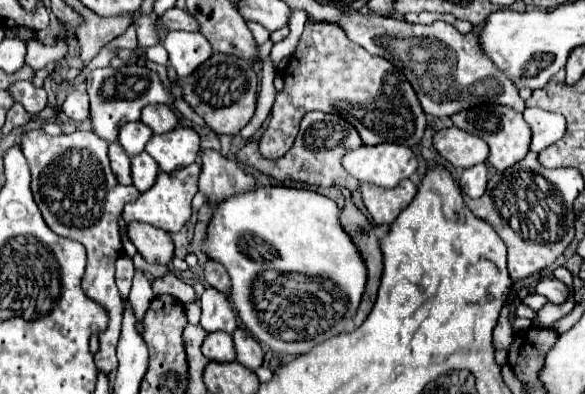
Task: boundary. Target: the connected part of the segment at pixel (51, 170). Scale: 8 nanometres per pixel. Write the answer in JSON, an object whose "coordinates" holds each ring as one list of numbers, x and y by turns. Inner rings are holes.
{"coordinates":[[42,129,22,135,22,153,32,173,34,201,46,225,60,237,74,239,86,247,88,265,82,279,84,293,108,311,108,327,98,335,100,349,94,355,96,367,110,375,118,367,116,343,122,325,122,301,114,283,114,263,122,253,122,239,118,233,118,217,126,203,140,197,140,191,116,181,106,155,108,143,92,131,76,131,62,137,50,137]]}

